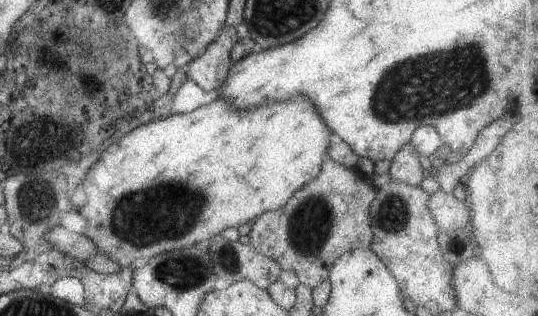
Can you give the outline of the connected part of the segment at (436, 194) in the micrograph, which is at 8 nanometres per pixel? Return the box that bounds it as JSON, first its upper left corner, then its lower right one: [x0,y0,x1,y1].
[427,188,469,230]

